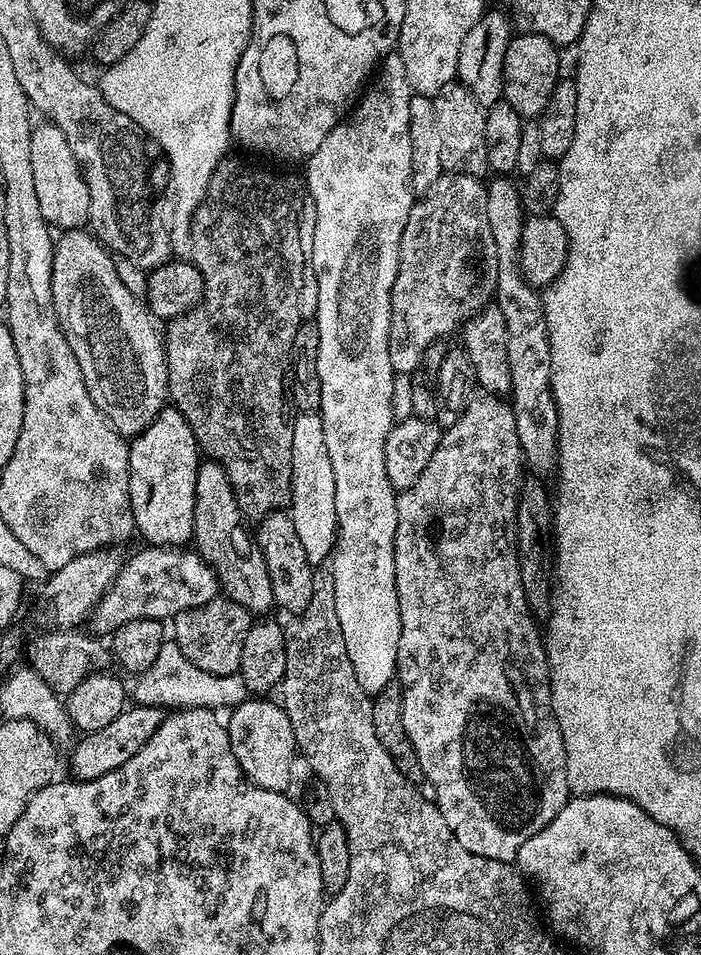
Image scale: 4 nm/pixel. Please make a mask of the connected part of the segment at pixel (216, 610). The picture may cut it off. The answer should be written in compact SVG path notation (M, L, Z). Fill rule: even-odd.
M216 595L210 602L174 617L176 636L174 642L182 650L182 654L194 666L219 676L234 676L240 671L242 662L242 646L246 642L246 634L252 629L253 613L247 612L238 602L229 600L223 595Z

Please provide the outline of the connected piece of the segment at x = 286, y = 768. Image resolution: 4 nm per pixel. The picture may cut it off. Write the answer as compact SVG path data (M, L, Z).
M249 698L231 709L232 717L226 720L230 750L234 750L238 766L253 784L271 792L287 793L292 780L292 763L296 756L298 760L296 735L283 707L268 699L272 698Z

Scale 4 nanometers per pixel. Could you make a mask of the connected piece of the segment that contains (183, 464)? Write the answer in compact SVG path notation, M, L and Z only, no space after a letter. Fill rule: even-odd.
M165 406L156 421L145 428L139 436L128 445L128 469L130 469L130 506L132 507L132 523L137 533L145 536L147 543L152 546L184 546L192 540L194 526L194 486L196 471L200 469L201 449L196 443L196 435L186 418L175 406Z

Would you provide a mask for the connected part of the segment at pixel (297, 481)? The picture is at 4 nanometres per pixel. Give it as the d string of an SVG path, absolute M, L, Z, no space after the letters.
M319 411L302 412L293 419L294 446L292 447L292 503L290 515L294 530L302 542L304 559L314 566L327 561L336 546L336 511L334 510L334 466L330 466L330 453L326 450L326 430Z

